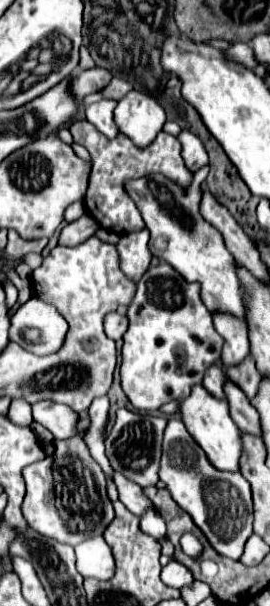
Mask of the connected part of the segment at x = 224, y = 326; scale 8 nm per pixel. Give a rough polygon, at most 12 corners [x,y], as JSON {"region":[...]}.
{"region":[[214,316],[214,328],[226,340],[224,368],[250,356],[246,324],[232,316]]}

